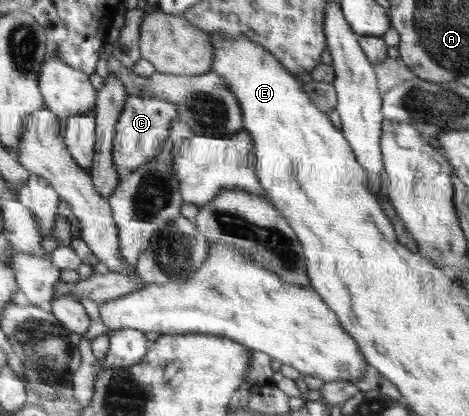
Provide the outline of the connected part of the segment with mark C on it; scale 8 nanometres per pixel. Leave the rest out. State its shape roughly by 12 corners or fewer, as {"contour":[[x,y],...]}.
{"contour":[[129,94],[113,166],[134,171],[167,148],[174,104]]}

